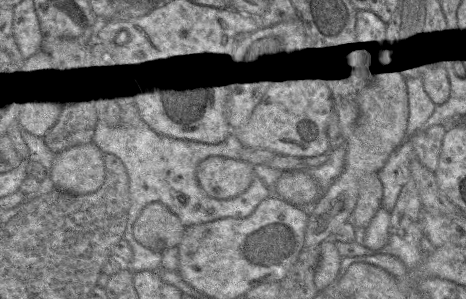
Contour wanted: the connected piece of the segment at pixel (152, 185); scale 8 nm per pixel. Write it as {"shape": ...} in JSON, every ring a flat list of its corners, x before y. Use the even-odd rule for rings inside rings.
{"shape":[[97,121,93,143,103,153,117,156,125,166,129,177,130,208,126,223,124,240,130,245,133,258,126,265,133,272,156,271,160,268,162,251,150,250,142,246,133,236,133,225,143,208,151,202,160,202,170,209,185,226,215,221,221,218,246,218,266,198,273,195,257,176,250,186,238,196,230,199,216,199,208,196,199,186,196,178,198,164,210,156,238,157,226,141,218,144,172,138,158,134,145,122,107,124]]}

